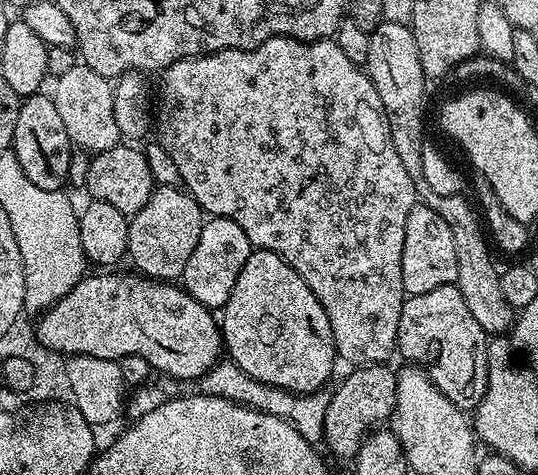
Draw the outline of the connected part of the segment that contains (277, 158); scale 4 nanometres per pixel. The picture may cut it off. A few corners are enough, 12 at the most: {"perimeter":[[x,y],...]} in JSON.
{"perimeter":[[338,40],[162,70],[204,214],[397,353],[417,203]]}

